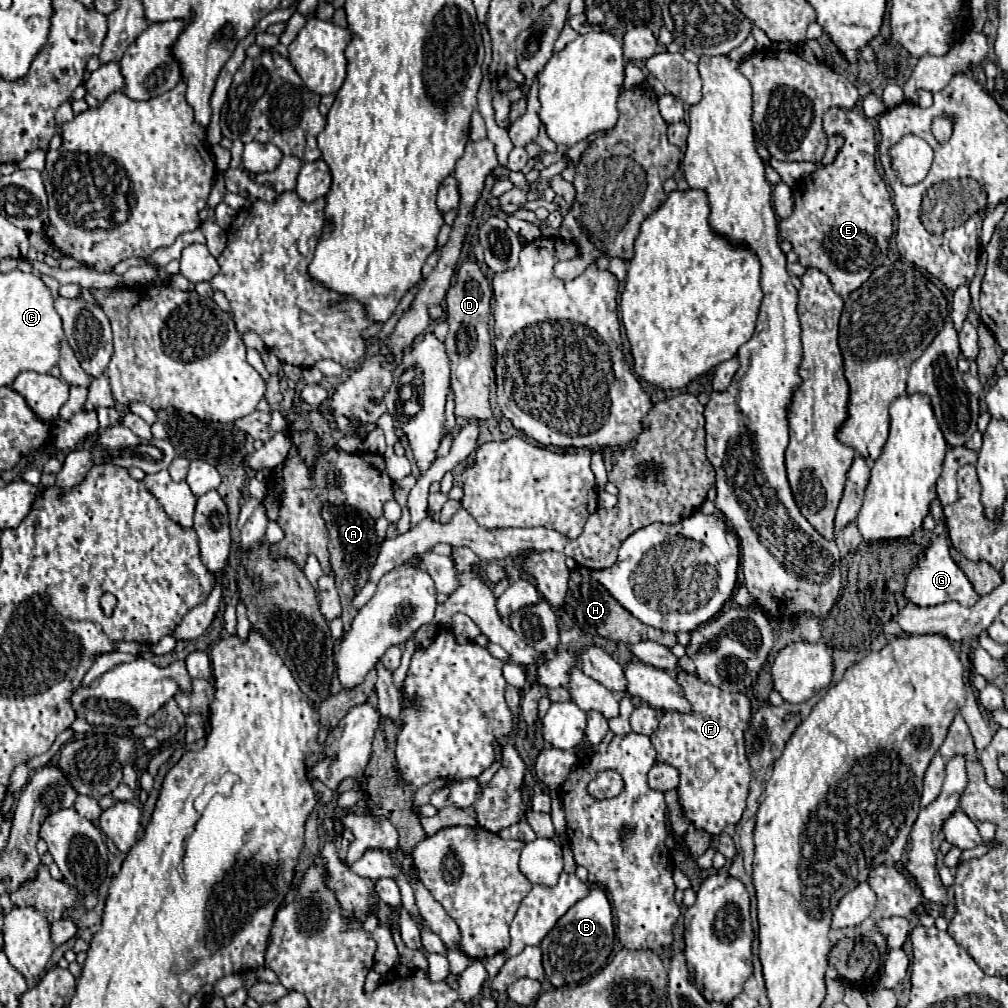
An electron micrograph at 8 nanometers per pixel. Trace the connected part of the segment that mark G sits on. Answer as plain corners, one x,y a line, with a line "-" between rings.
936,533
934,541
930,547
924,551
922,561
912,569
908,575
908,585
906,585
906,601
916,603
920,607
930,607
930,605
940,605
944,601
958,601
964,607
972,607
980,601
980,595
974,591
972,583
968,577
962,573
962,569
952,561
950,551
948,551
948,539
944,533

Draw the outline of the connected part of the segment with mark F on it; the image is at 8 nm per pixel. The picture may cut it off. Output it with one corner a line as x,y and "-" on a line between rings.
672,671
672,677
680,685
684,697
690,701
690,713
664,711
658,719
656,731
650,735
650,741
656,749
656,763
668,763
680,773
678,783
678,803
684,815
700,831
706,831
712,837
718,837
728,825
736,825
746,809
748,785
750,785
750,765
744,749
744,731
752,715
752,699
744,693
726,693
714,685
702,683
694,673

